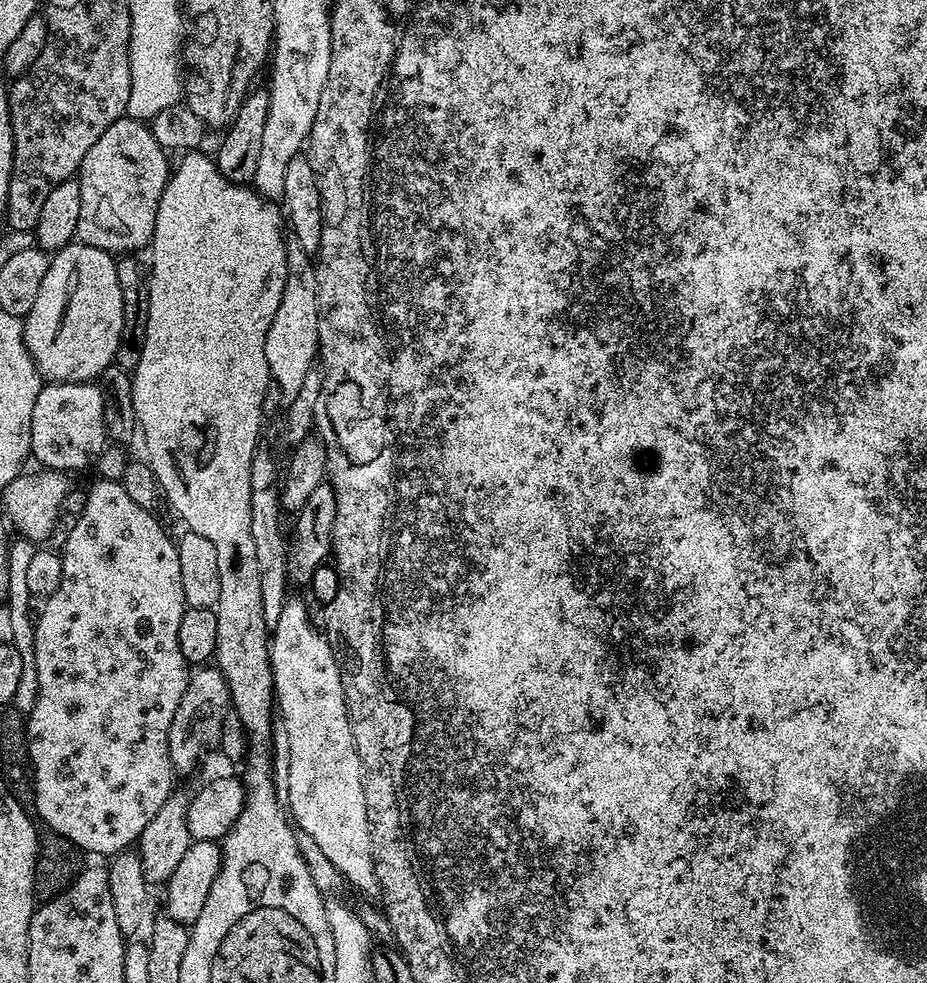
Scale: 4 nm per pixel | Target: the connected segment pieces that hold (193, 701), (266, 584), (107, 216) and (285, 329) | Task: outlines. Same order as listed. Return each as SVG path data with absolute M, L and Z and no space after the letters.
M200 666L189 675L186 694L174 710L174 722L168 731L168 749L173 773L192 772L200 764L204 751L220 739L223 718L230 711L230 695L226 678L215 666Z
M257 446L254 458L250 460L251 533L254 534L254 550L258 554L258 574L262 574L262 618L266 618L269 630L278 626L278 618L281 617L284 604L290 595L290 578L287 574L290 544L286 539L286 532L284 536L283 526L280 525L282 509L277 472L275 454L264 446Z
M123 116L90 146L78 173L82 190L82 214L76 227L79 243L113 254L136 254L143 244L151 245L158 202L170 175L168 156L156 140L157 133L145 121Z
M288 244L288 277L278 314L266 330L266 366L271 383L280 388L284 398L291 398L302 390L302 382L317 367L320 339L318 338L318 278L313 257L302 246Z

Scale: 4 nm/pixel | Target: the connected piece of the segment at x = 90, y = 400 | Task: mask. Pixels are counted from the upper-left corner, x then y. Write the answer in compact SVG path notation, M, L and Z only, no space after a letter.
M96 382L43 385L34 405L31 455L40 466L48 470L59 470L73 474L79 468L95 461L104 453L109 443L108 426L104 423L104 402L106 396L101 385Z

